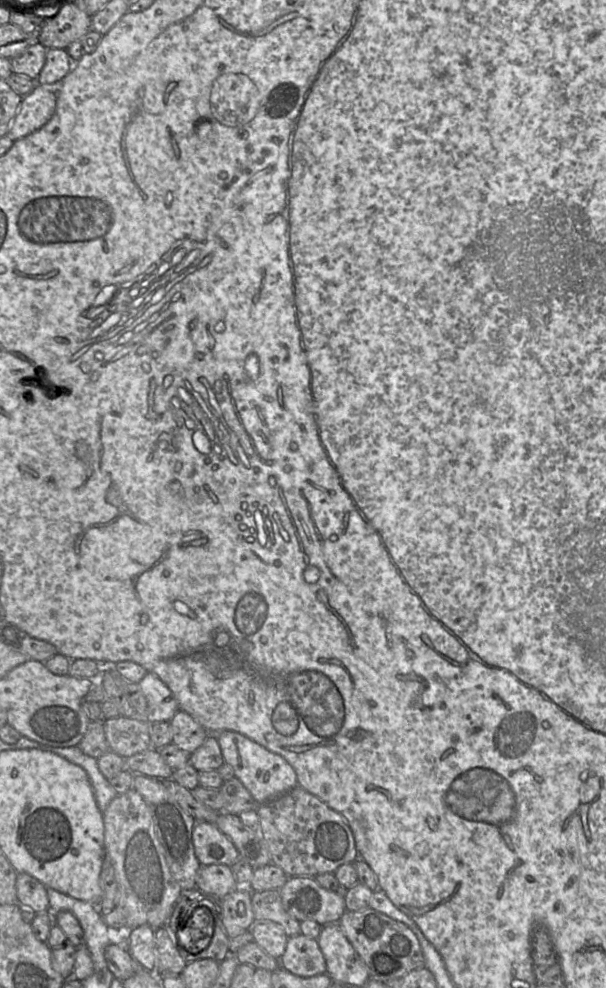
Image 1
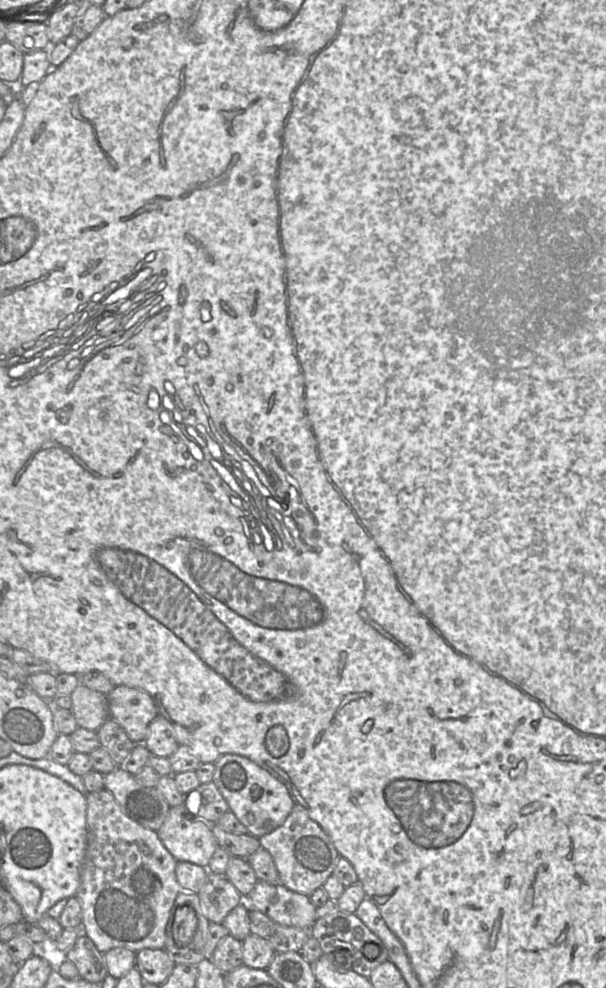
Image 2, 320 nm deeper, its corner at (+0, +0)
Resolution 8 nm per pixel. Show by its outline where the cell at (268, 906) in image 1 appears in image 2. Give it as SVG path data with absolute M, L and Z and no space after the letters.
M249 910L250 932L268 941L276 953L299 952L310 936L309 930L282 926L262 912Z

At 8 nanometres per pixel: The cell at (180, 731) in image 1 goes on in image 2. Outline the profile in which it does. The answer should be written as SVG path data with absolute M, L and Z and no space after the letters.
M160 715L150 723L143 744L151 755L166 758L175 753L180 746L171 724Z

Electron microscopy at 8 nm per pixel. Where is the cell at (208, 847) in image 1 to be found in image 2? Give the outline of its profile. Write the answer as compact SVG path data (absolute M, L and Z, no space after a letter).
M182 804L170 808L157 834L177 862L190 862L204 868L219 847L211 825L192 817Z

